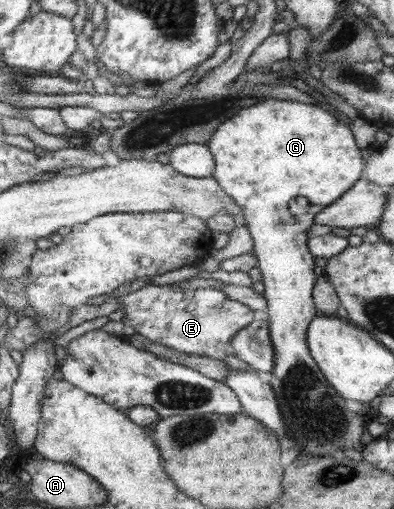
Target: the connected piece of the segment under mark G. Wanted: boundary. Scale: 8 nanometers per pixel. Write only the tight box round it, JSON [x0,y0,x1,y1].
[207,99,369,454]

